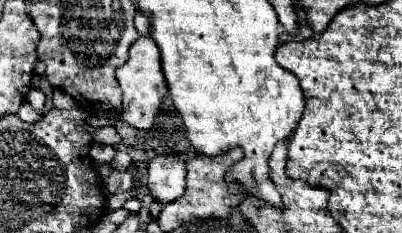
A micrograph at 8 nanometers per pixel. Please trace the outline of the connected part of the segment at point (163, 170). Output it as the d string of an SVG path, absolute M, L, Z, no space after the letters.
M160 155L154 157L148 165L148 189L150 195L168 205L184 195L186 187L186 169L184 161L178 155Z

